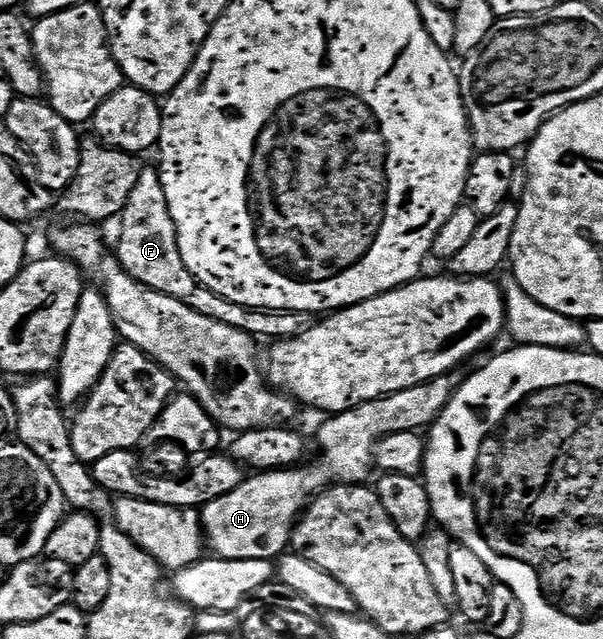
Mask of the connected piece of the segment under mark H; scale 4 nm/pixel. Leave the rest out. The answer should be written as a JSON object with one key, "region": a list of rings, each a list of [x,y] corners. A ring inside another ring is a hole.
{"region":[[[457,374],[441,375],[427,383],[416,385],[412,389],[404,389],[400,393],[384,395],[361,403],[359,407],[348,409],[339,415],[330,415],[327,423],[318,431],[319,459],[311,458],[297,467],[284,467],[280,471],[263,471],[243,478],[232,493],[224,493],[224,497],[216,497],[216,501],[208,501],[201,508],[202,530],[205,542],[215,556],[220,559],[269,559],[277,560],[290,547],[290,538],[294,536],[294,527],[302,518],[303,511],[310,506],[315,495],[327,490],[331,485],[362,485],[367,482],[370,471],[375,470],[374,450],[384,437],[392,433],[405,431],[421,432],[429,428],[440,417],[440,413],[448,405],[448,401],[458,389],[460,382]]]}

